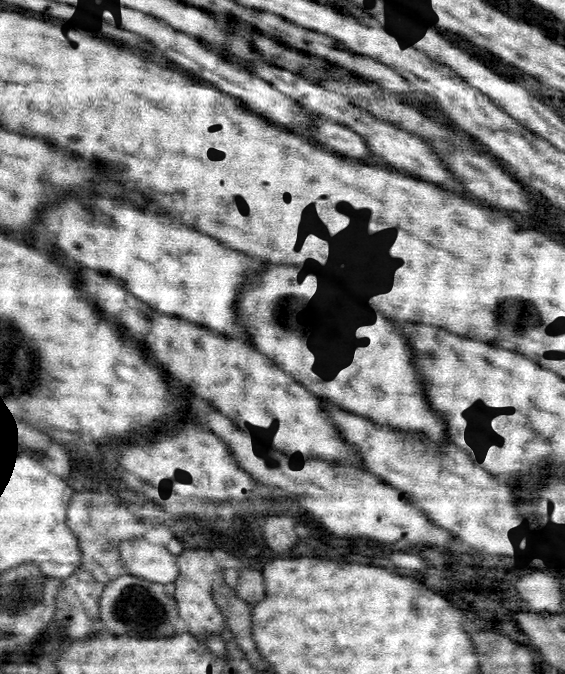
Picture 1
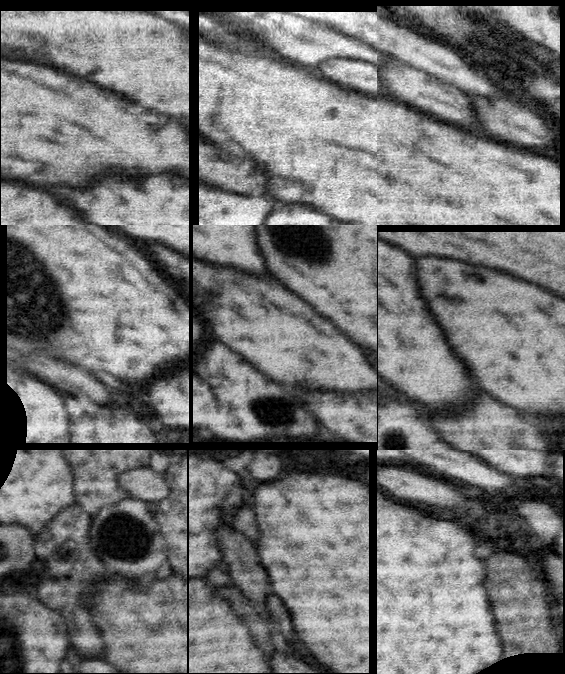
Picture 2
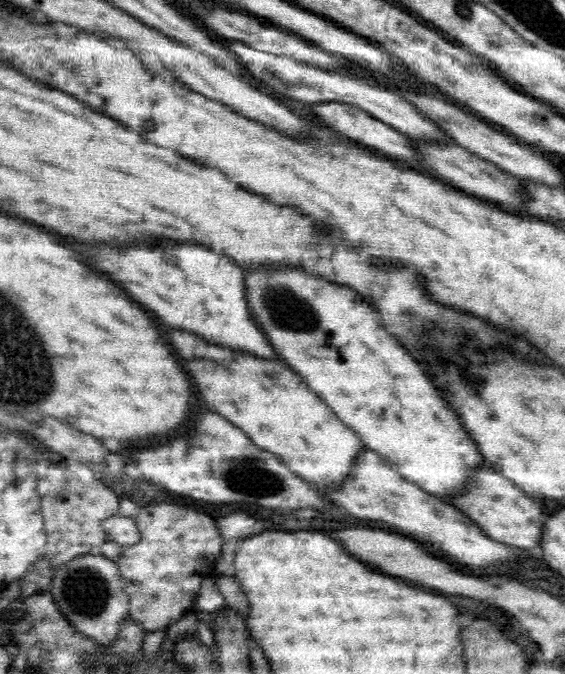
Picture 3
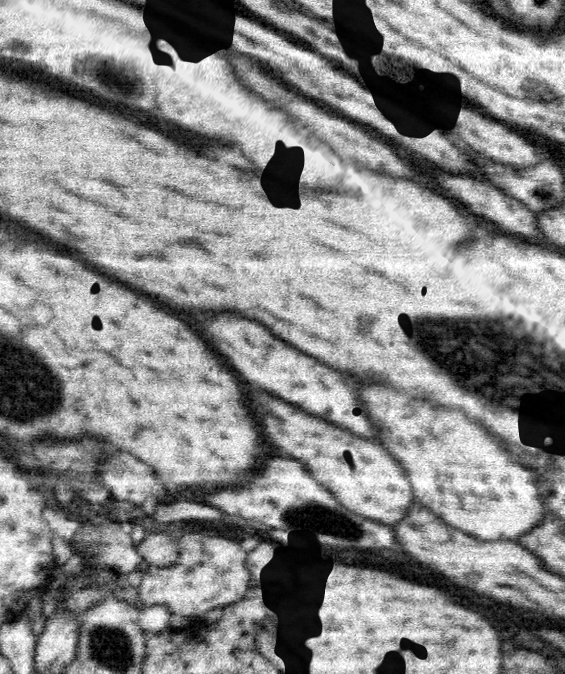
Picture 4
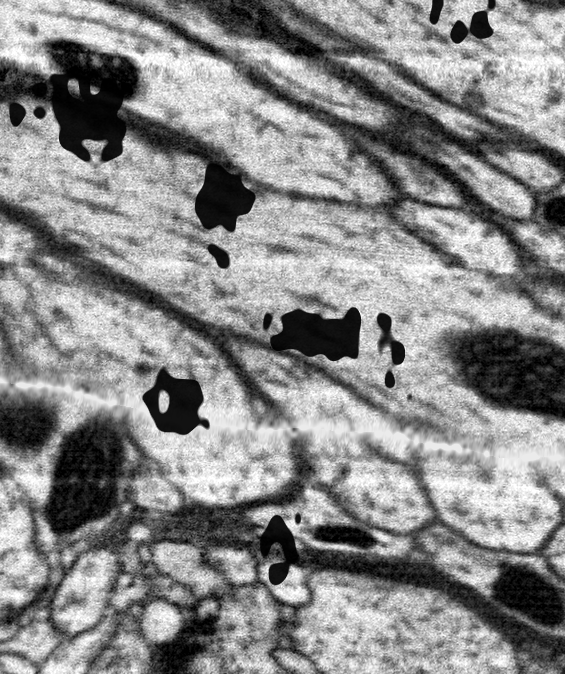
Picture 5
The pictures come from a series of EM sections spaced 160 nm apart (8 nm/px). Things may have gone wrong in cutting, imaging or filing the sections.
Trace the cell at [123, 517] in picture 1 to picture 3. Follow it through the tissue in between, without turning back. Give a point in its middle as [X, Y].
[73, 516]

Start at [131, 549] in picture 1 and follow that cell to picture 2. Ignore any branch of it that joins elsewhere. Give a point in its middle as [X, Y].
[144, 483]

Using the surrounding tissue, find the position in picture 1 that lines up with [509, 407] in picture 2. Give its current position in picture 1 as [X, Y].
[526, 495]

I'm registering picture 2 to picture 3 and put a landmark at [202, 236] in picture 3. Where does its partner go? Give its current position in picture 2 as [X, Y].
[236, 206]

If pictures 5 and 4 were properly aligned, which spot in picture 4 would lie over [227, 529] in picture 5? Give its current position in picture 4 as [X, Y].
[228, 532]

